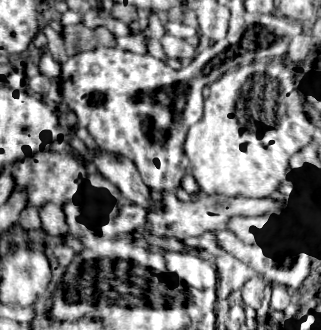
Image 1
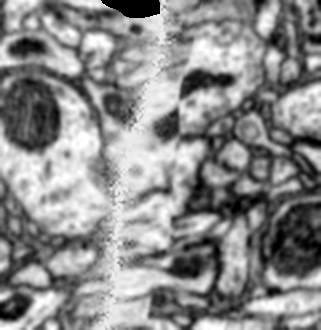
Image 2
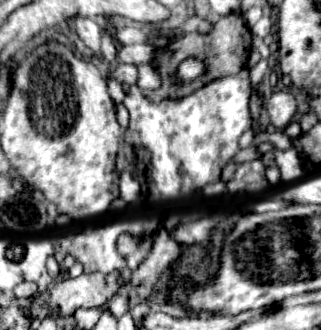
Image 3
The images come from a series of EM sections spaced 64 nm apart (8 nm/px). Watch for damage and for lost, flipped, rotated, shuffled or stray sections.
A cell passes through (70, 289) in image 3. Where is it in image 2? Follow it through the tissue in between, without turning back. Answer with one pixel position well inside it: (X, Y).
(190, 269)

